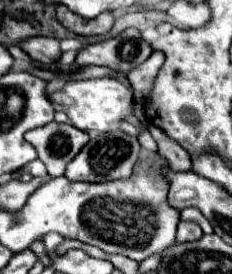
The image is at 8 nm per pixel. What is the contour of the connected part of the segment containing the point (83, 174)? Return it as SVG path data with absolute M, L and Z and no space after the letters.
M121 130L107 132L107 134L97 134L83 146L83 150L77 154L73 162L67 164L65 178L71 182L113 182L113 180L129 180L131 170L137 164L139 158L139 142L135 136L127 136Z

